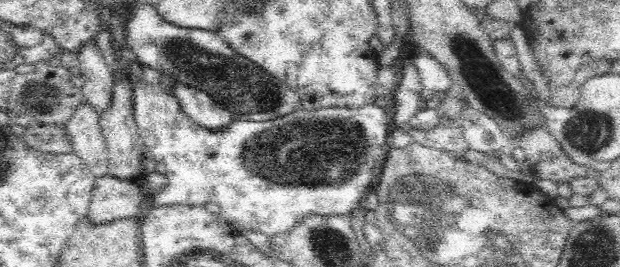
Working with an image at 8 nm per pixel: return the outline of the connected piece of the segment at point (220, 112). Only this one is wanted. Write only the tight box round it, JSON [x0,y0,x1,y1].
[171,82,234,131]

